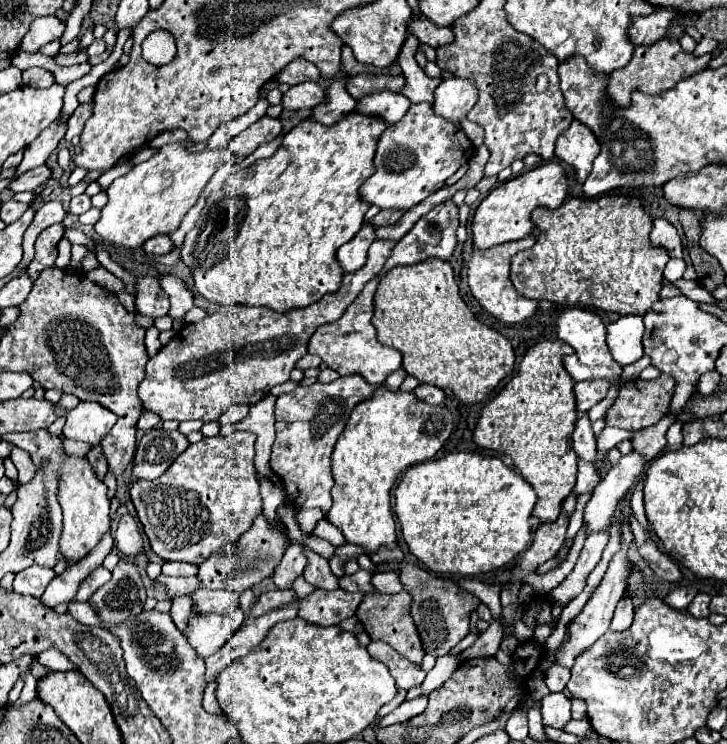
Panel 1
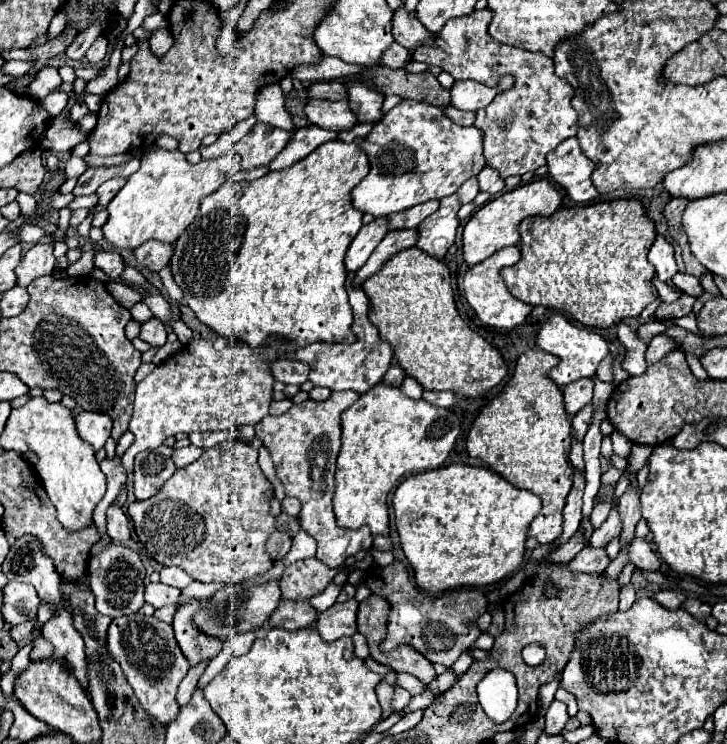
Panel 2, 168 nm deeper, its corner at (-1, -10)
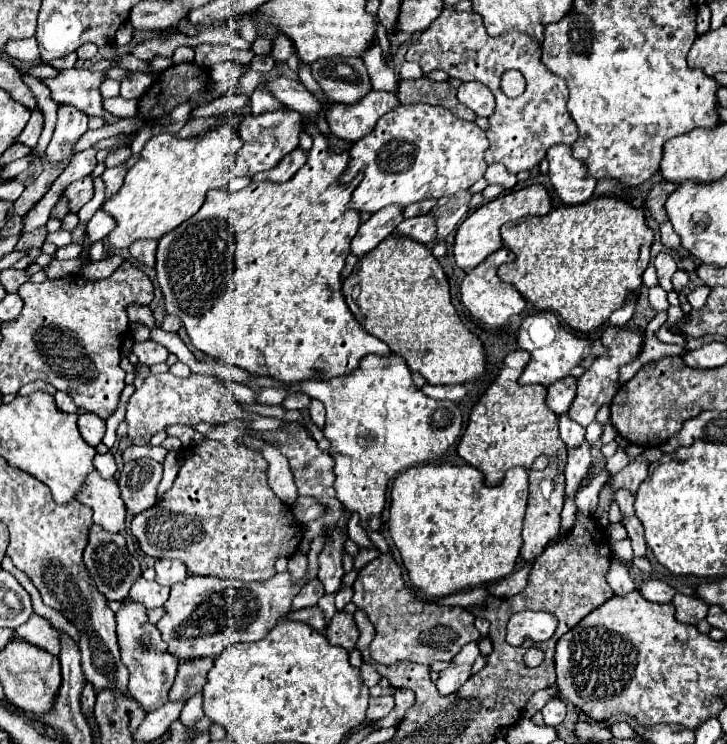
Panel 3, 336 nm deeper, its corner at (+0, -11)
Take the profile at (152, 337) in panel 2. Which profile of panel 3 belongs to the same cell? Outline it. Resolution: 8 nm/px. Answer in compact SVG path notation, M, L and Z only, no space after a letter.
M146 339L146 341L140 341L134 345L134 353L138 355L140 363L144 365L156 365L156 363L162 363L166 361L168 357L168 349L152 339Z

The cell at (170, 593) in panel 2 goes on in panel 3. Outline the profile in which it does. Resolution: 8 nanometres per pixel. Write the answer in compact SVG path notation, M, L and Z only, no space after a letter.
M144 577L136 579L136 583L130 589L130 597L136 603L144 605L146 609L162 607L168 601L168 595L170 595L170 587L162 587L156 581L146 581Z

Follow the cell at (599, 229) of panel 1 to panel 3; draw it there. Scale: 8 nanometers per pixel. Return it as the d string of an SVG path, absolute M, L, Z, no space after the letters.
M598 197L584 205L566 205L550 211L544 217L524 217L502 227L502 239L508 249L516 255L512 263L498 269L498 277L512 287L536 309L558 313L568 327L584 333L600 329L608 317L624 307L630 293L640 293L642 273L650 261L650 245L654 231L646 225L644 211L632 207L624 199Z

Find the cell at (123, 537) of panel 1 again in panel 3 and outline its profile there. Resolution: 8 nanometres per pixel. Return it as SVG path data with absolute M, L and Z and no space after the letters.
M98 471L86 477L86 489L76 497L80 503L92 507L94 523L104 527L108 533L124 533L126 529L126 511L124 501L120 499L120 489L116 481L102 479Z

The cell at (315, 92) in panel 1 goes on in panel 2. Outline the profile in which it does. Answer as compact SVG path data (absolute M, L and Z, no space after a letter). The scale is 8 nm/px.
M309 100L305 104L305 116L325 128L325 130L333 130L333 132L341 132L341 130L351 130L355 124L359 124L355 112L349 108L347 100L337 100L337 102L329 102L329 100Z

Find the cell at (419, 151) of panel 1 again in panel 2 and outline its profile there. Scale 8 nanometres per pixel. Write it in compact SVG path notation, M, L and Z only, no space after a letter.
M401 100L361 142L371 170L353 190L351 202L371 216L389 216L427 200L441 200L485 168L483 132L475 126L459 126L433 104Z

